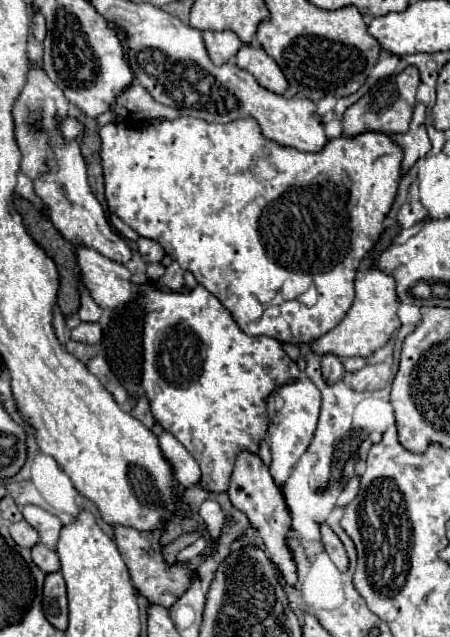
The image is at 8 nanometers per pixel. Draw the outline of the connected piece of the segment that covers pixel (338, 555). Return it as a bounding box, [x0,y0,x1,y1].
[321,524,349,572]

